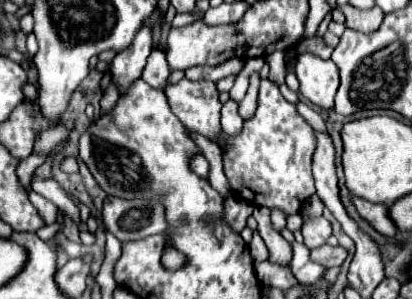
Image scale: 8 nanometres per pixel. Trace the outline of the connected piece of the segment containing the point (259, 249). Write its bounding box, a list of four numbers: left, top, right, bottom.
[250,230,268,261]

